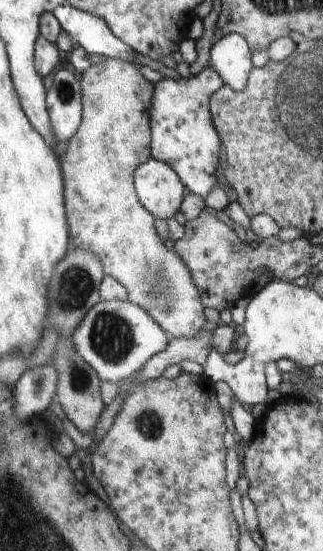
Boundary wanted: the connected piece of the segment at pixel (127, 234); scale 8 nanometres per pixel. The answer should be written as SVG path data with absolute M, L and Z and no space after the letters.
M103 58L99 64L92 64L80 74L80 90L82 103L82 120L74 133L74 136L67 142L67 152L63 159L59 160L64 181L64 208L66 213L67 227L71 238L72 247L91 252L99 258L102 263L104 275L116 279L128 293L128 301L132 304L141 306L156 322L168 333L169 337L191 338L195 336L205 326L206 318L204 316L204 307L201 305L197 288L194 286L192 277L186 265L180 260L180 257L171 248L165 248L164 242L156 234L154 228L154 218L137 199L134 185L133 174L135 170L150 160L150 109L153 99L154 84L146 80L140 72L140 64L123 61L120 59Z

